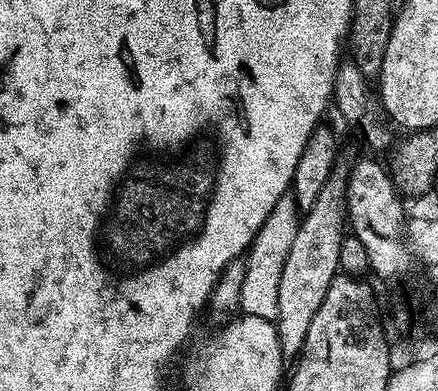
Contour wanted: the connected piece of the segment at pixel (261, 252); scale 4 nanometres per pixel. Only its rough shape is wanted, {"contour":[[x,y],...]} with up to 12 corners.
{"contour":[[275,203],[245,259],[244,314],[276,320],[301,212]]}

